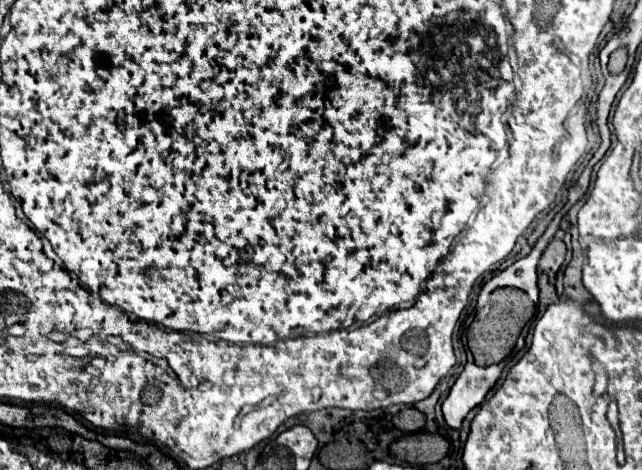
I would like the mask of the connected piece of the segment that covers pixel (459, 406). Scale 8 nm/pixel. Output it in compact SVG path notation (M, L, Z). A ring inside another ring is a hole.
M511 357L489 367L479 367L475 365L473 359L467 361L463 373L457 377L447 399L443 401L443 417L449 427L453 429L461 427L461 421L465 419L465 415L473 407L477 407L485 399L487 391L495 386L495 381L499 379L501 371L504 370Z

